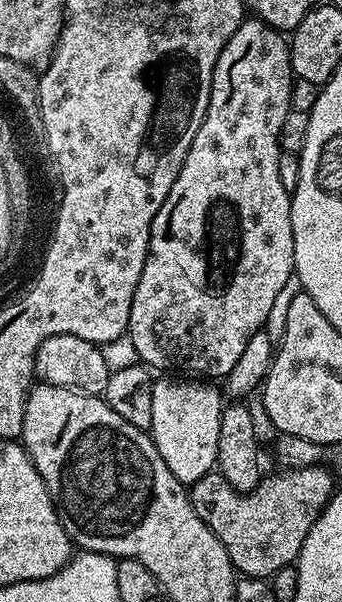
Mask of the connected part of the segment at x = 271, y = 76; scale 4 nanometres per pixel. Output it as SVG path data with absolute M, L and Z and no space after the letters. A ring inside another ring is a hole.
M246 19L240 27L227 39L219 59L215 63L211 95L207 103L207 115L195 131L195 139L187 151L187 159L183 159L183 167L179 167L179 175L175 183L171 183L171 191L167 199L163 199L163 207L155 215L149 228L149 250L143 263L143 275L139 275L139 283L135 287L135 299L131 299L131 315L127 336L135 347L138 358L146 366L157 369L178 369L181 375L196 375L201 379L224 379L235 367L239 355L247 347L247 339L251 335L262 332L267 315L271 315L271 307L275 303L279 290L285 286L287 279L295 276L293 260L295 259L295 235L291 227L291 194L283 191L283 183L279 183L279 159L281 128L283 119L287 119L292 103L295 74L293 64L289 62L289 41L278 30L266 25L264 21Z

